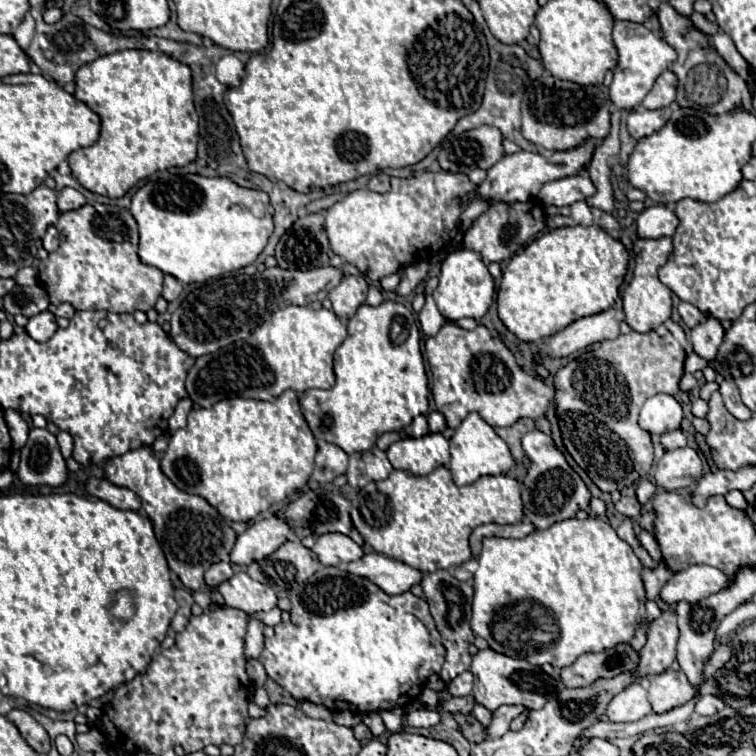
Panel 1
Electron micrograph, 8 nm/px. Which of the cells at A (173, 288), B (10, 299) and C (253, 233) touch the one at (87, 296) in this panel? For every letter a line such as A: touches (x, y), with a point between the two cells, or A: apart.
A: touches (162, 285)
B: touches (46, 291)
C: touches (138, 245)

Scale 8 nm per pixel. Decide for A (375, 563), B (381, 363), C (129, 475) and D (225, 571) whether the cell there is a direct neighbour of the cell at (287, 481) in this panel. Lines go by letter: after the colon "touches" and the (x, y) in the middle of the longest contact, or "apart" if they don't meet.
A: apart
B: touches (305, 418)
C: touches (189, 492)
D: apart

